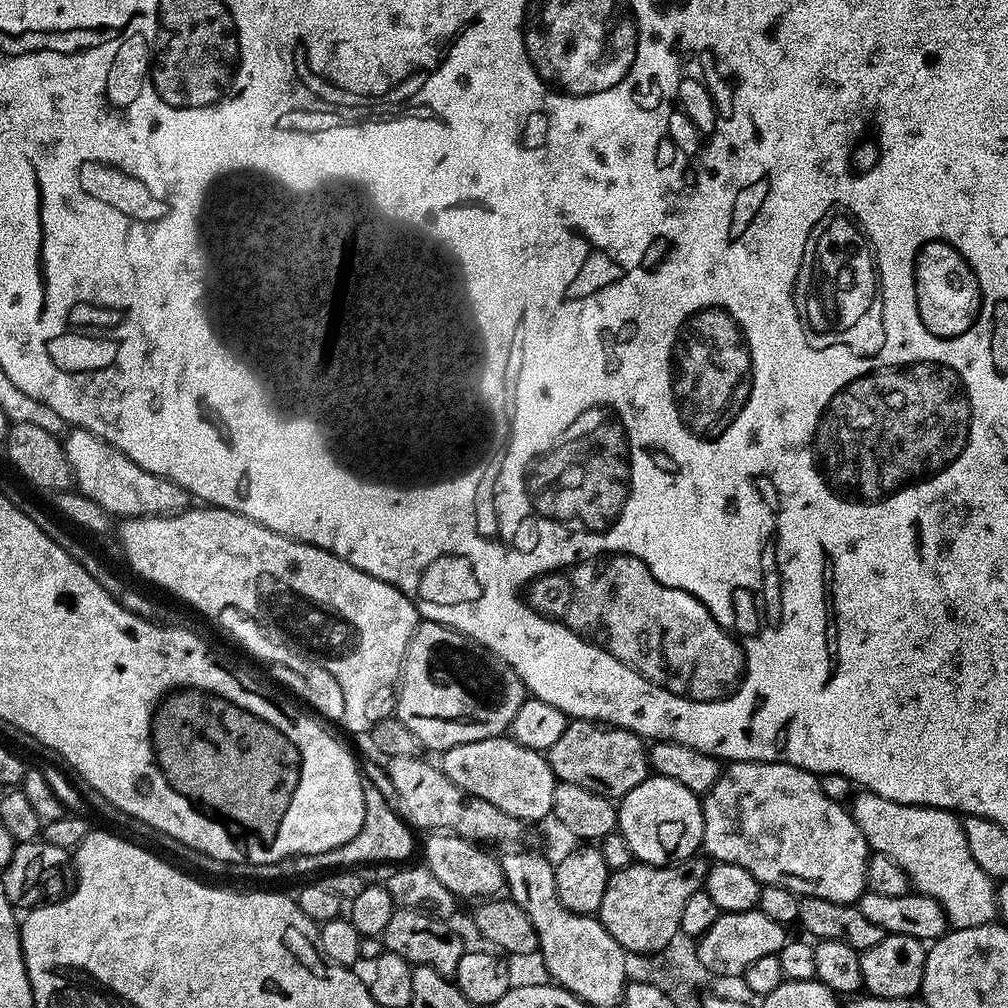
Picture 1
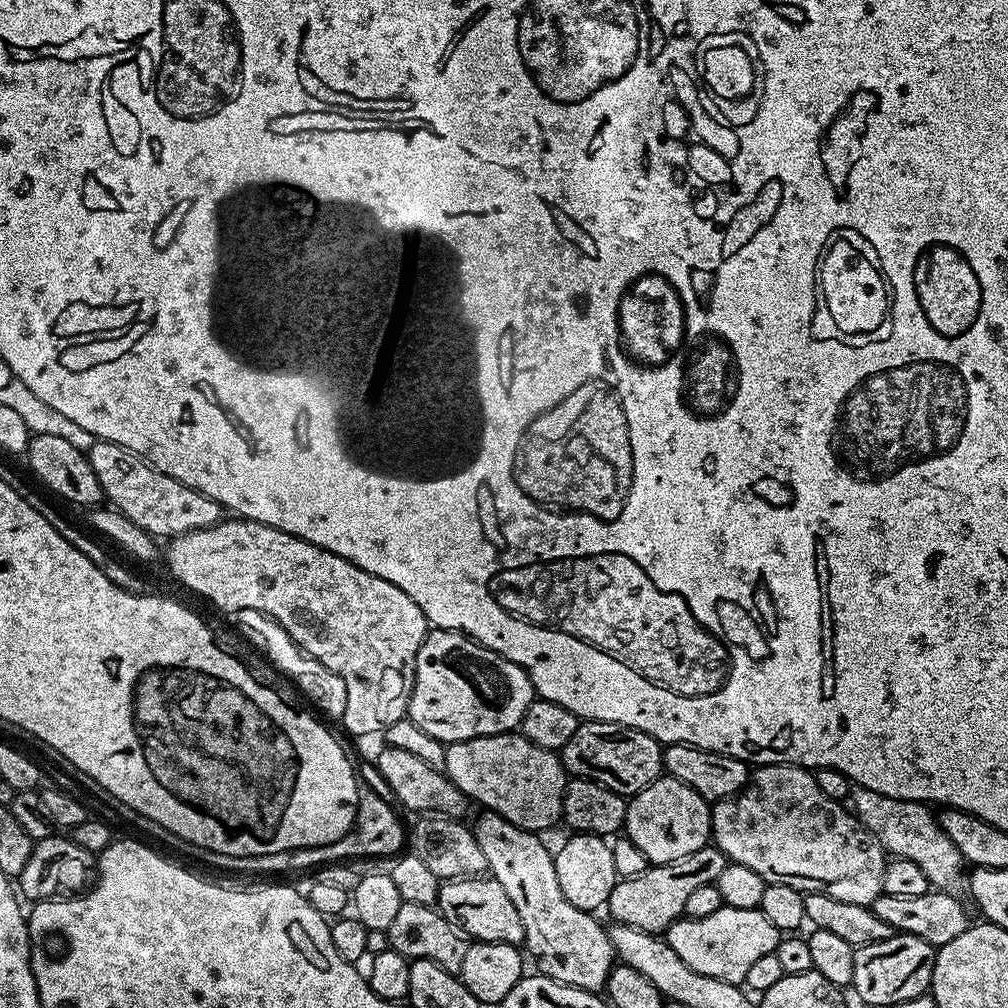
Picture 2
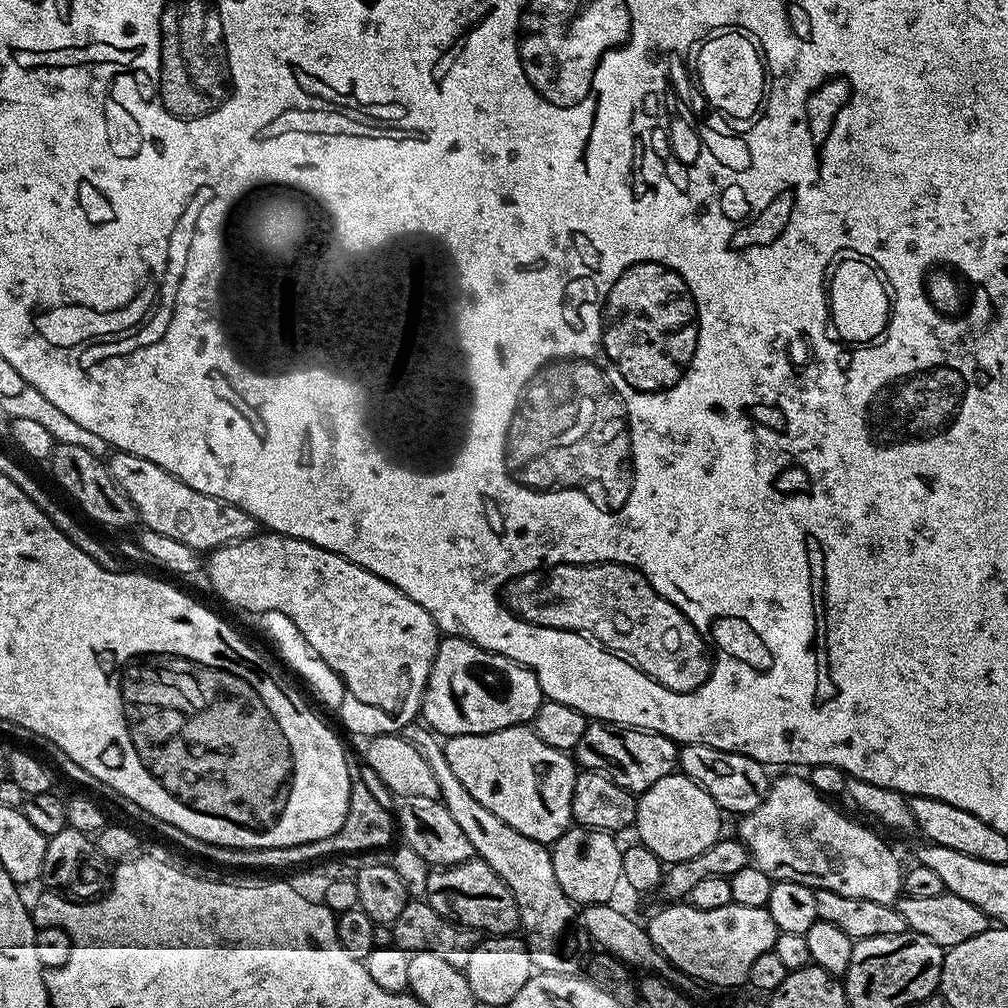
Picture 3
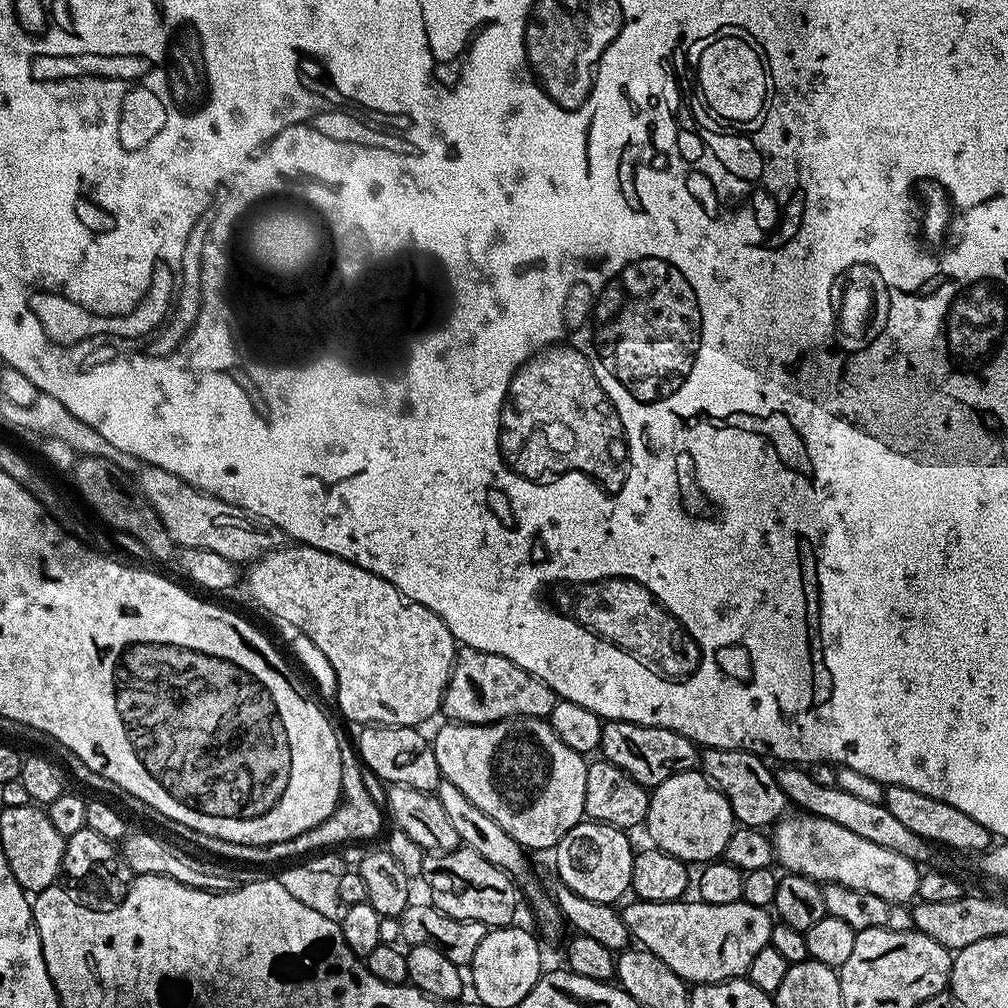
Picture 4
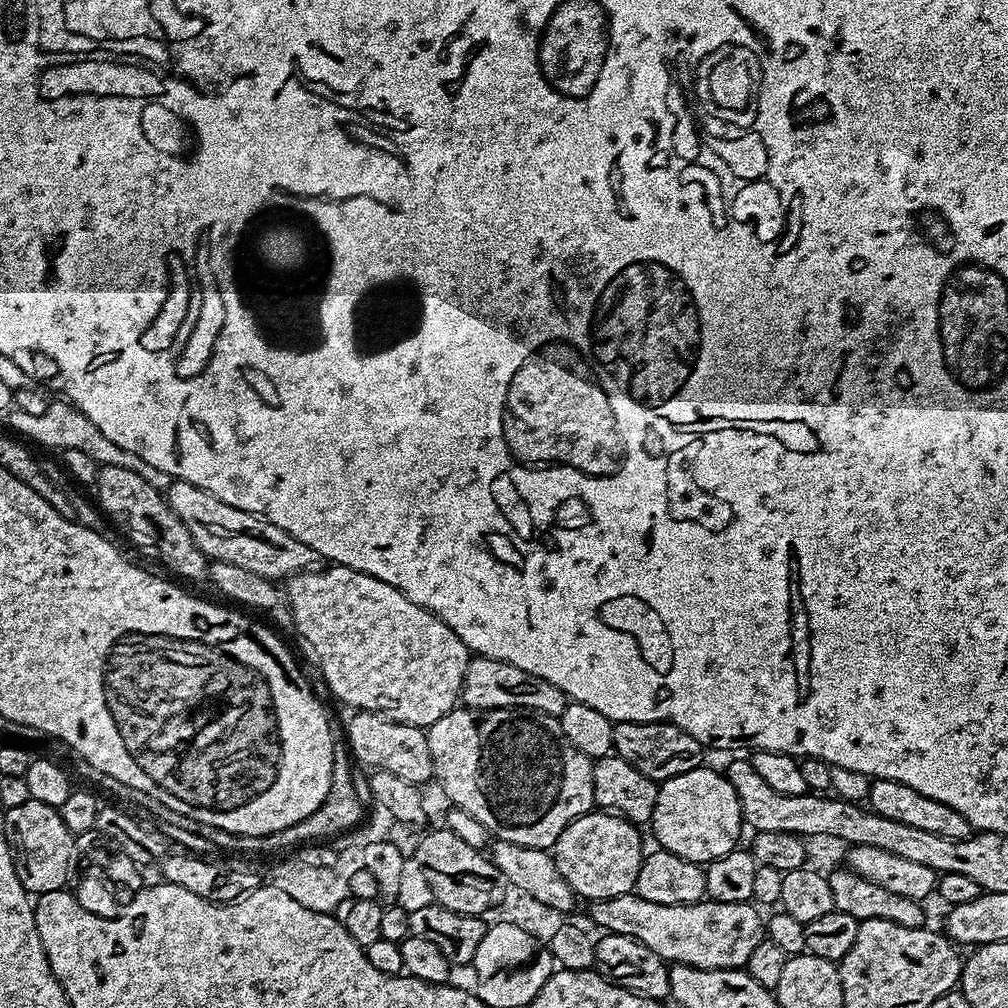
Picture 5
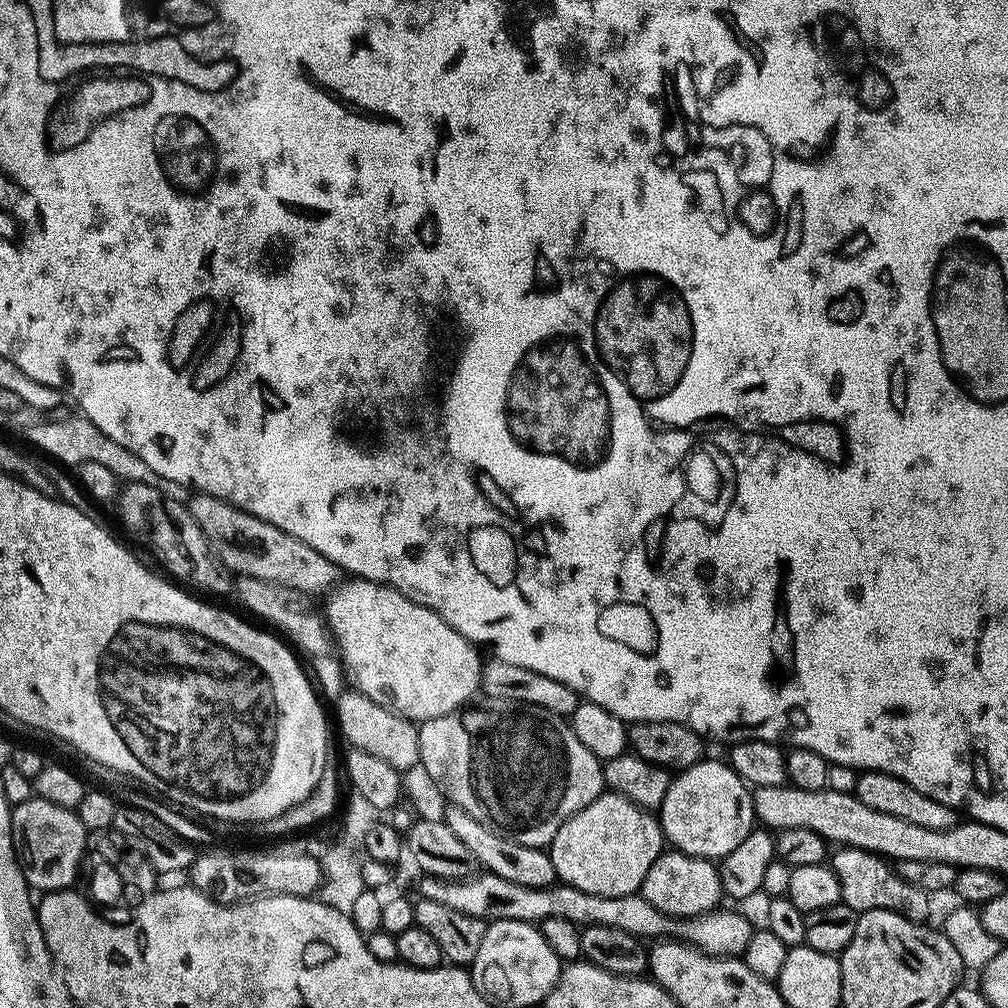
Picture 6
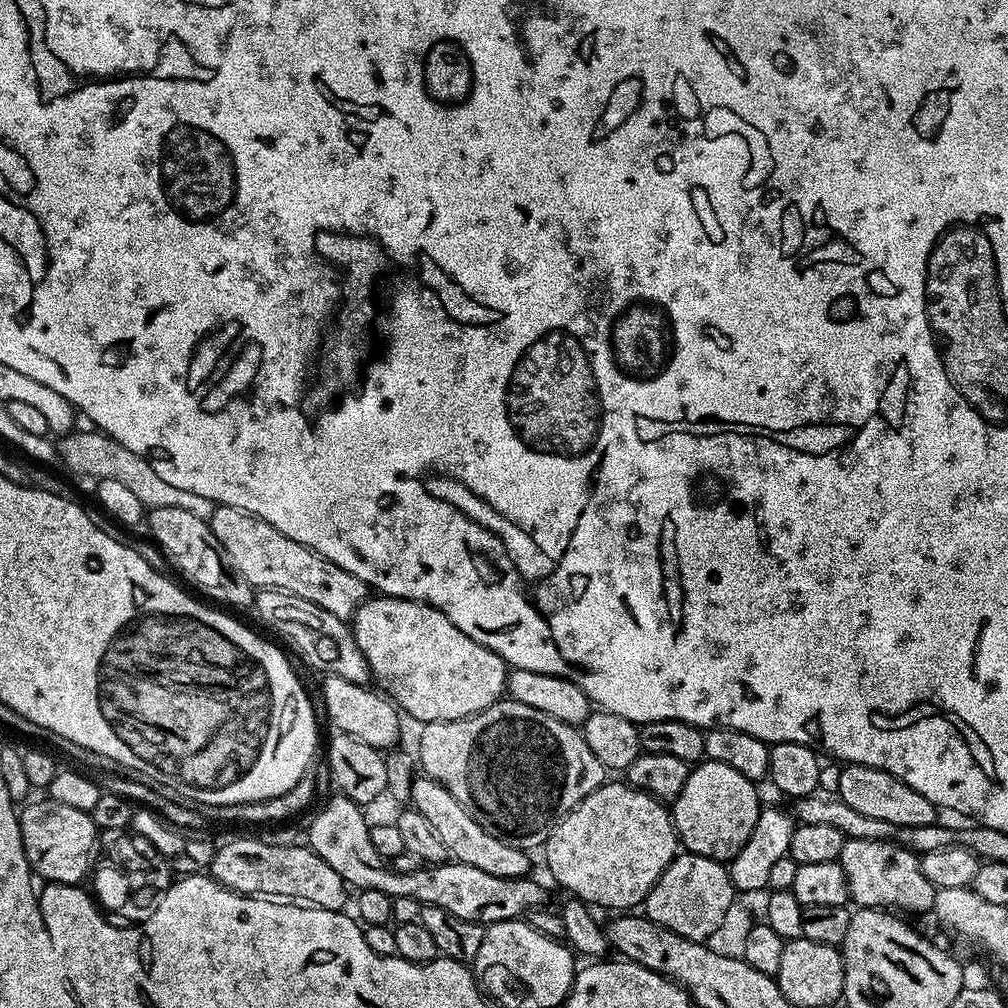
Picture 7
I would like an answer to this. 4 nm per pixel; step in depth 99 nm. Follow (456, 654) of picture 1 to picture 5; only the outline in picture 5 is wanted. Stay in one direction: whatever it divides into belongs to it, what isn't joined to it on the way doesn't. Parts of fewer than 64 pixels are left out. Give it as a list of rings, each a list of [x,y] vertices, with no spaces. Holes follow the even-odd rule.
[[[485,656],[469,659],[464,685],[460,691],[463,707],[483,710],[486,708],[531,708],[547,716],[559,717],[566,710],[569,698],[558,686],[530,674],[526,670],[518,670],[505,660],[495,660]]]

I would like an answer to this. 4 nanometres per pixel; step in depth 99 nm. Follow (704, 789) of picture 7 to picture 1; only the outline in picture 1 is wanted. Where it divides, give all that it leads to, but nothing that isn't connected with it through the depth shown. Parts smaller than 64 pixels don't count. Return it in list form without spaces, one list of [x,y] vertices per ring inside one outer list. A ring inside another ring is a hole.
[[[652,774],[619,801],[618,830],[626,838],[633,857],[639,863],[675,866],[681,860],[693,859],[701,851],[704,843],[704,810],[697,793],[686,790],[686,786],[674,782],[674,778]]]

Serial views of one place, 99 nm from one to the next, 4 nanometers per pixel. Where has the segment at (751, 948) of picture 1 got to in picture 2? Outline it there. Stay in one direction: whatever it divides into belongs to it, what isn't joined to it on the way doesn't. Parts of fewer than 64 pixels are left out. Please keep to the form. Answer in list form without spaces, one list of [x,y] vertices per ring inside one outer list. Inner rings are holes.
[[[725,906],[714,910],[714,914],[707,918],[676,920],[669,926],[666,939],[690,970],[698,970],[698,974],[707,974],[709,978],[719,978],[722,982],[743,985],[754,962],[775,953],[782,933],[759,908],[738,910]]]

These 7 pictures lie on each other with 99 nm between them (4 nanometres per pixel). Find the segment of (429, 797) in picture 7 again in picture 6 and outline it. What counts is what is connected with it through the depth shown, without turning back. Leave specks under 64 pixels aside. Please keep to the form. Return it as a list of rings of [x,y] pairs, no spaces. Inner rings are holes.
[[[455,806],[447,809],[443,821],[450,826],[450,830],[458,838],[458,842],[462,842],[462,846],[466,846],[466,850],[470,850],[477,865],[485,873],[498,878],[506,878],[506,882],[518,882],[518,886],[530,886],[531,888],[548,888],[557,883],[558,877],[554,870],[554,862],[545,849],[522,846],[518,842],[502,838],[486,826],[482,826],[482,822],[470,818],[470,814],[466,814],[466,810]]]

